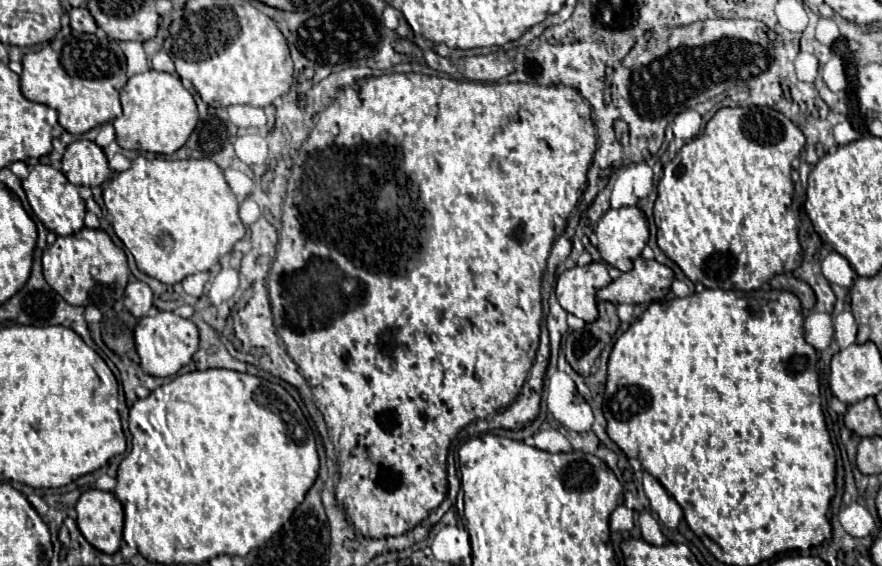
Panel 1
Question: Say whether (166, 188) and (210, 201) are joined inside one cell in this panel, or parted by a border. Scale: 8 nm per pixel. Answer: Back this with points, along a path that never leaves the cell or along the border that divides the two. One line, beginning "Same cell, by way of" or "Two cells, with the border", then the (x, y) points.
Same cell, by way of (187, 204)

